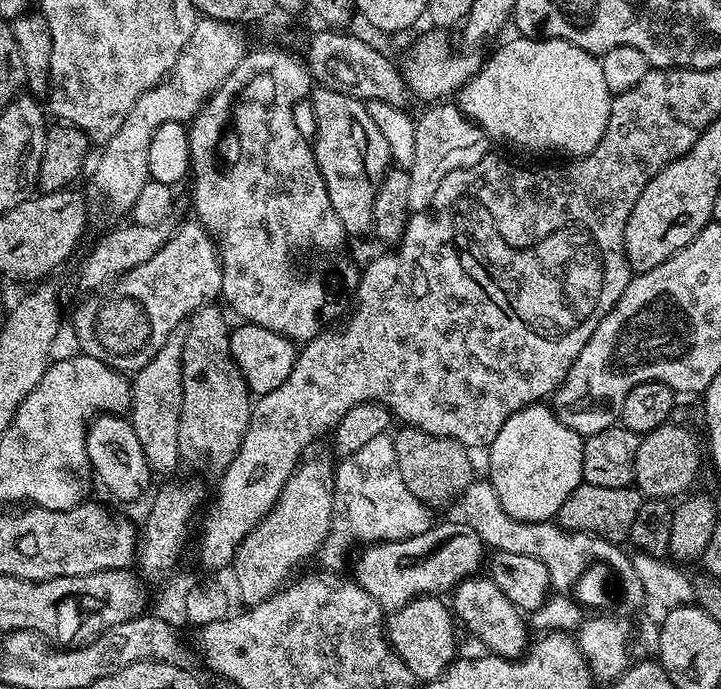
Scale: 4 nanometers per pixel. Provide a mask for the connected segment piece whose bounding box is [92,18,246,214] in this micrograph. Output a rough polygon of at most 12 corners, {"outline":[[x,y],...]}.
{"outline":[[197,19],[168,77],[134,102],[92,180],[131,213],[150,138],[238,70],[243,31]]}

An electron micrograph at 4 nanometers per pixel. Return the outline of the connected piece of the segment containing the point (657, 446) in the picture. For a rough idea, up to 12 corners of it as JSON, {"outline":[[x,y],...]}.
{"outline":[[663,424],[640,436],[634,484],[683,497],[700,472],[701,441]]}

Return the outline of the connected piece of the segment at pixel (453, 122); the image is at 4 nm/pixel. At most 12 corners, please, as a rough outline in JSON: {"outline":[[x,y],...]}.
{"outline":[[452,102],[416,120],[410,209],[442,178],[489,155],[489,137]]}

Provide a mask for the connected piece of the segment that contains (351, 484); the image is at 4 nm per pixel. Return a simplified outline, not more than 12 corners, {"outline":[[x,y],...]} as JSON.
{"outline":[[388,434],[335,465],[324,570],[364,546],[426,534]]}

